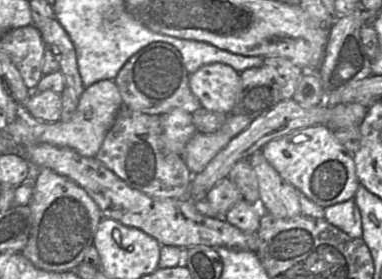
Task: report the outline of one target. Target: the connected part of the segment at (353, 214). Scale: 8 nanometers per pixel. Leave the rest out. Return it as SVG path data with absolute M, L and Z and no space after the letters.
M353 199L324 208L325 219L352 238L362 238L360 210Z

